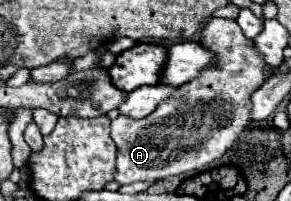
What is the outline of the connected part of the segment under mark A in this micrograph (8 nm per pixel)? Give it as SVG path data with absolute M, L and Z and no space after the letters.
M211 18L201 32L201 44L217 54L217 64L205 68L195 80L183 84L173 98L161 102L153 114L143 120L133 120L127 116L117 116L111 122L111 138L117 146L117 164L113 178L119 184L133 184L133 182L157 182L169 176L183 174L187 170L197 170L213 160L221 158L237 140L241 130L249 124L251 102L249 96L255 88L259 88L263 78L265 62L253 50L253 42L243 36L239 24L229 18Z

